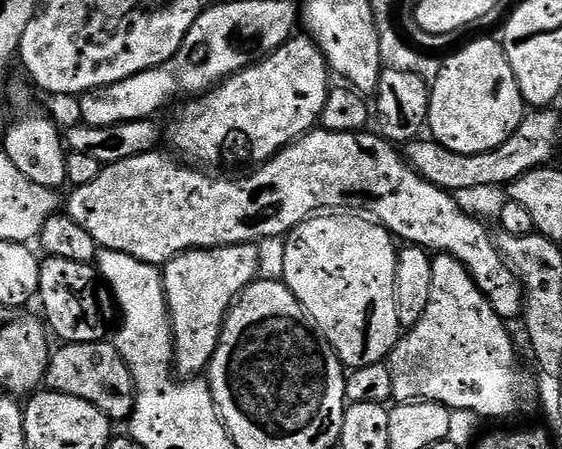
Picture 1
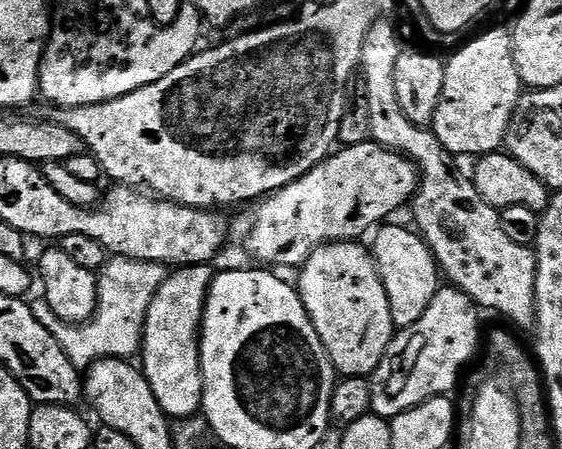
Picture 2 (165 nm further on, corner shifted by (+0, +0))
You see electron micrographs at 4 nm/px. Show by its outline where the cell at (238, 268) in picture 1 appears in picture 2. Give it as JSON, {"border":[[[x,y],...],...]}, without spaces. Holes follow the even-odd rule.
{"border":[[[186,264],[169,271],[154,294],[144,319],[144,338],[138,360],[158,406],[173,421],[195,417],[204,402],[204,379],[200,373],[200,334],[204,303],[212,285],[212,264]]]}

